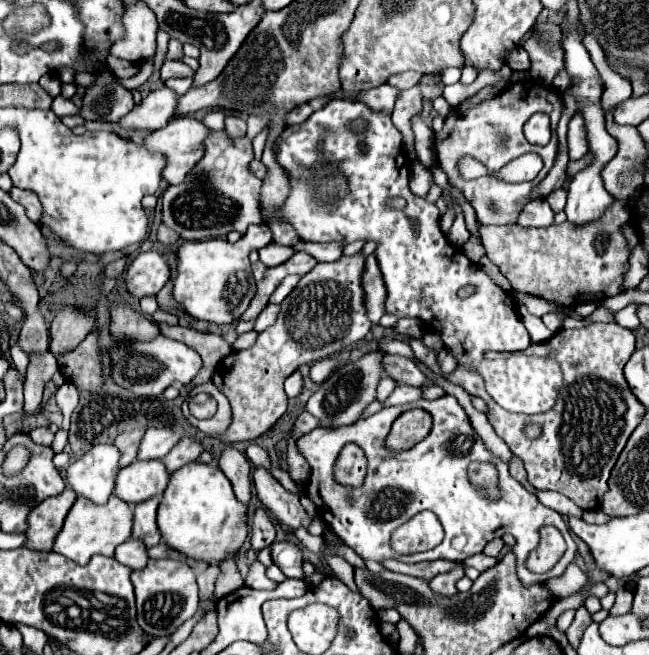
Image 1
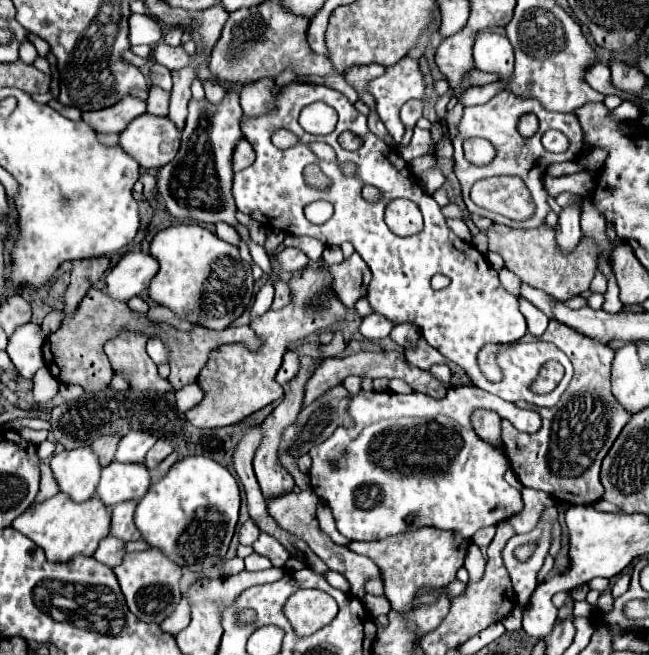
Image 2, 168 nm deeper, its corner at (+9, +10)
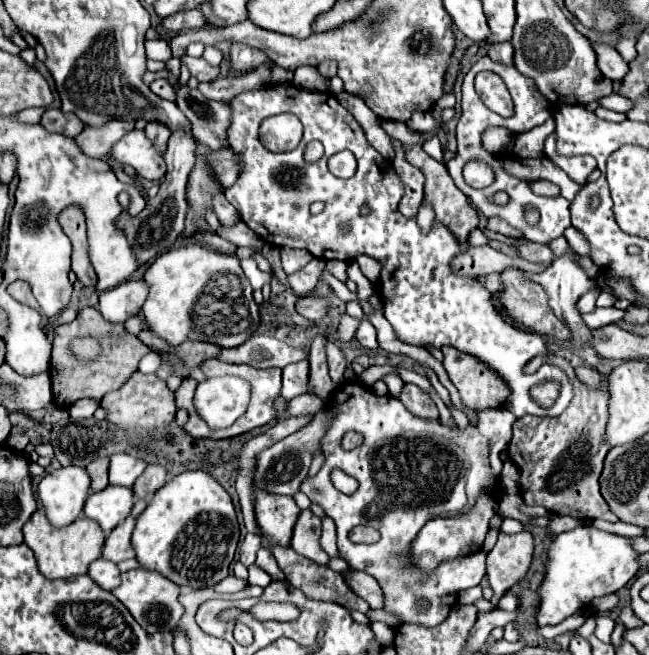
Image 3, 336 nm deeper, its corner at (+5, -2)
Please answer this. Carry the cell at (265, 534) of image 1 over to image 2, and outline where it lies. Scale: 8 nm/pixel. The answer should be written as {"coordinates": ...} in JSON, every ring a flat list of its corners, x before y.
{"coordinates":[[247,520,239,531,239,542,244,546,252,545,255,542,255,538,259,536,259,528,253,520]]}

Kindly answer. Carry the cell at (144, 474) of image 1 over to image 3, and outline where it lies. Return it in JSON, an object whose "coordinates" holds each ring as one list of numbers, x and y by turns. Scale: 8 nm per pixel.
{"coordinates":[[107,486,103,492,91,494,87,498,83,514,85,518,95,520,107,534,129,516,131,508,133,508,133,492,129,488]]}

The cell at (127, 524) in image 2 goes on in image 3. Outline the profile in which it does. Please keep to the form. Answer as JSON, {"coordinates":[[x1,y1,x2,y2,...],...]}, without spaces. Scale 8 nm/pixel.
{"coordinates":[[127,518,123,520,115,530,111,530,107,534,105,546,103,546,103,558,111,560,111,562,121,562,127,558,133,558,133,546,131,546,131,532,135,528,135,518]]}

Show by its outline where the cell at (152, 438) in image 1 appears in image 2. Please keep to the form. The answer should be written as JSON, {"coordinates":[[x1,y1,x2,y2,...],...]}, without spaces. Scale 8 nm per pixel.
{"coordinates":[[131,430,119,442,115,460,119,462,143,462,149,448,157,442,157,436,145,430]]}

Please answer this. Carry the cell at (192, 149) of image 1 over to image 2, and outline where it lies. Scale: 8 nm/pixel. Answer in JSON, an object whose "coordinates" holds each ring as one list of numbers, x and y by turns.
{"coordinates":[[143,114,121,132,119,144,143,168,161,168,175,158,181,144,181,130,167,116]]}

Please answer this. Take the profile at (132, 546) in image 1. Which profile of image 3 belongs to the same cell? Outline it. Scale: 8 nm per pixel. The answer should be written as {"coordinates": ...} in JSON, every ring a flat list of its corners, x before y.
{"coordinates":[[103,558,95,560,89,566,89,572,87,574,103,590,113,590,113,588,119,586,119,568,117,568,117,564,111,564,109,560,103,560]]}

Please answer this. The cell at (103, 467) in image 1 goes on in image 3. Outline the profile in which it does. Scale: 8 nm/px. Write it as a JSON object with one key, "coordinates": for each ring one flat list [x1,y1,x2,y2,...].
{"coordinates":[[81,466,59,468,43,476,37,484,37,502,45,508,51,526,63,528,81,516,83,504,91,494,89,484,91,480]]}

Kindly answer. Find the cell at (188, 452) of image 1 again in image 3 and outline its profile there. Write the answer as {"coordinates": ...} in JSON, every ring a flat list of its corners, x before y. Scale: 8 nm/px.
{"coordinates":[[149,464,143,472,143,476,139,476,139,480,135,480,133,484,133,494,135,498,149,498,151,494,155,494,163,484,167,482,167,470,161,464]]}

